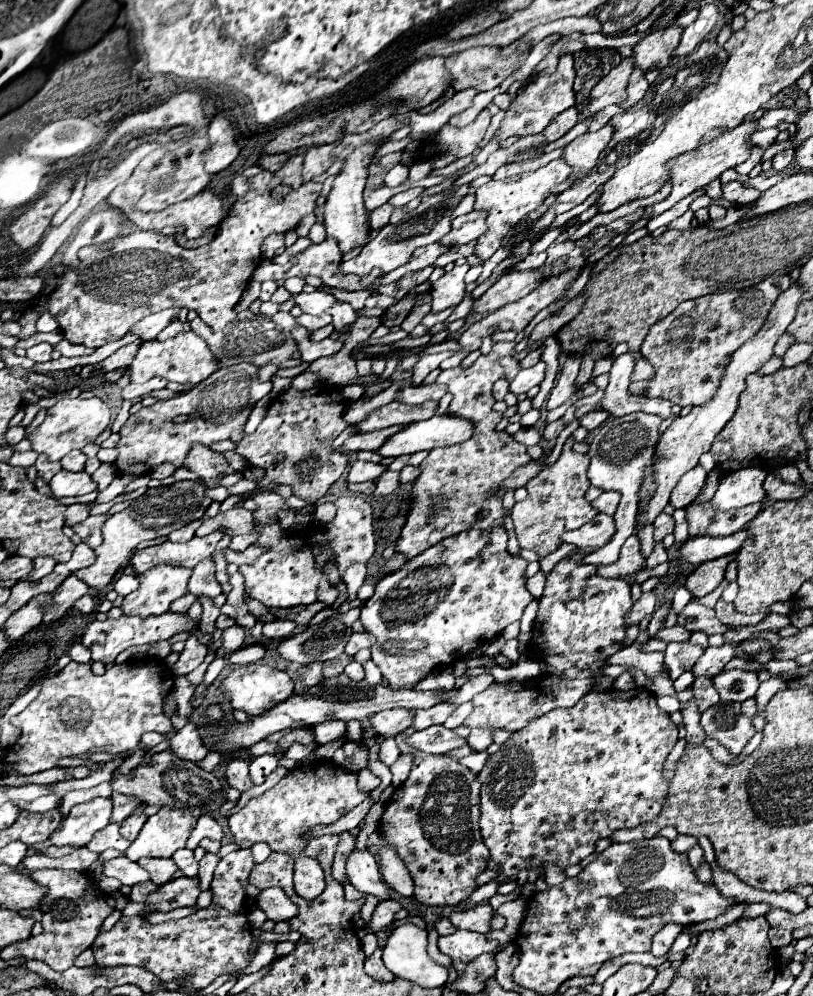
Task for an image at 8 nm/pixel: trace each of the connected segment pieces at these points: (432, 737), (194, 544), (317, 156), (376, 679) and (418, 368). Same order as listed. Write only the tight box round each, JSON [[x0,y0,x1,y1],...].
[[408,726,466,754],[130,532,222,574],[302,142,338,182],[362,660,382,686],[412,352,452,384]]

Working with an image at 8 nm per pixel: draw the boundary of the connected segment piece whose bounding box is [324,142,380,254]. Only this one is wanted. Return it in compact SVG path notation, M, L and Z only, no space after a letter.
M380 142L374 144L366 144L366 146L358 146L346 160L344 166L340 170L340 174L334 180L332 192L324 204L324 228L326 228L326 236L334 238L342 250L342 254L350 252L352 248L358 246L366 246L368 244L368 234L370 234L370 226L368 226L368 210L364 208L364 198L362 198L362 190L366 184L366 168L372 162L372 154L376 152L376 148L380 146Z

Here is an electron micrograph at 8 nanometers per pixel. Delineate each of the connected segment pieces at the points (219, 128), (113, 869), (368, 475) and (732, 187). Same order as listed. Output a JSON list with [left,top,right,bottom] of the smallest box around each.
[[202,118,240,174],[104,856,150,886],[346,460,386,484],[722,182,760,206]]

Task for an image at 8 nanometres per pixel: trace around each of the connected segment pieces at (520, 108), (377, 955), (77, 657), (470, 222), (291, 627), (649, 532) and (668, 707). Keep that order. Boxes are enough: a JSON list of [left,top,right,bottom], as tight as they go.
[[504,56,574,138],[364,948,394,980],[68,642,90,662],[438,212,486,246],[262,620,296,640],[636,526,656,556],[658,696,680,712]]

